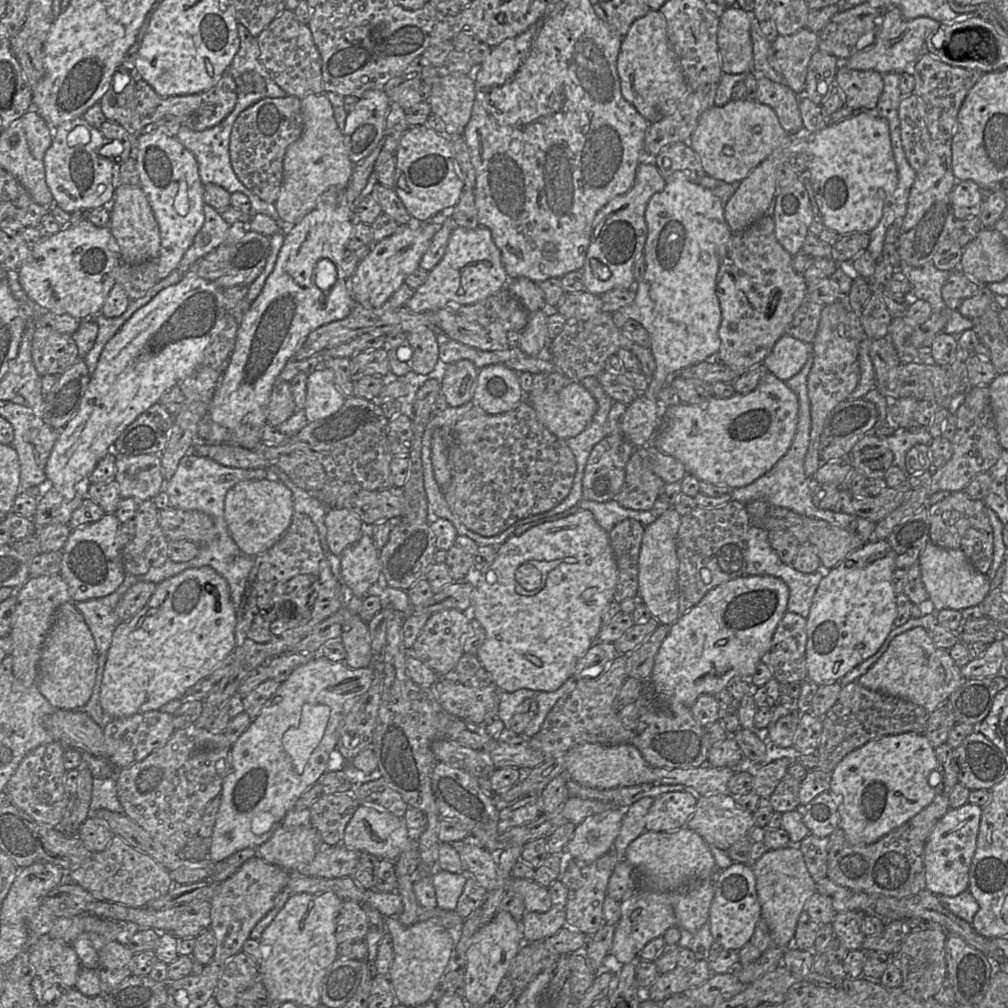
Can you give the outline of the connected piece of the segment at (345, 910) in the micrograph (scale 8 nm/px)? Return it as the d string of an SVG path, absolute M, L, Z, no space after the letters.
M344 900L337 918L336 941L365 940L369 931L368 917L362 906L352 900Z

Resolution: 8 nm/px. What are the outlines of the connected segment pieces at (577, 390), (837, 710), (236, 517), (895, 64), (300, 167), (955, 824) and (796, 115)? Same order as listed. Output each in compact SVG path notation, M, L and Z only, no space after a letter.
M574 381L558 392L545 390L529 402L538 420L562 439L580 434L591 423L598 408L591 393Z
M857 681L847 683L842 687L835 704L822 716L816 768L832 773L846 755L873 739L905 732L924 734L929 714L919 705L870 690Z
M275 479L244 480L226 494L224 517L230 535L241 552L256 557L272 548L290 526L293 509L291 491Z
M899 8L886 9L874 43L842 61L840 65L843 64L849 69L875 70L881 74L909 71L921 55L927 53L925 52L926 38L939 24L936 20L928 17L906 20L902 17Z
M308 94L301 99L303 131L291 144L283 160L283 182L274 202L281 219L298 223L317 205L319 197L329 188L347 188L354 169L344 144L343 133L334 117L333 107L326 94Z
M970 802L959 808L950 808L932 829L925 843L923 863L926 888L933 894L954 897L968 890L982 809Z
M758 75L757 80L755 100L774 110L781 127L790 136L803 133L799 94L796 94L786 84L774 82L765 76Z

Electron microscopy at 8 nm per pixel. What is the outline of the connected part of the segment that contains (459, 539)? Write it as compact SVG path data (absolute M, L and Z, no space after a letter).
M457 535L452 546L446 551L445 559L453 581L466 578L474 564L477 550L478 545L472 539Z

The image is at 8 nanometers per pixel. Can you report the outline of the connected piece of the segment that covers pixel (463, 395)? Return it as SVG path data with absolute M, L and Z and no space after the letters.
M466 359L445 366L441 392L448 406L459 407L472 400L478 371Z

